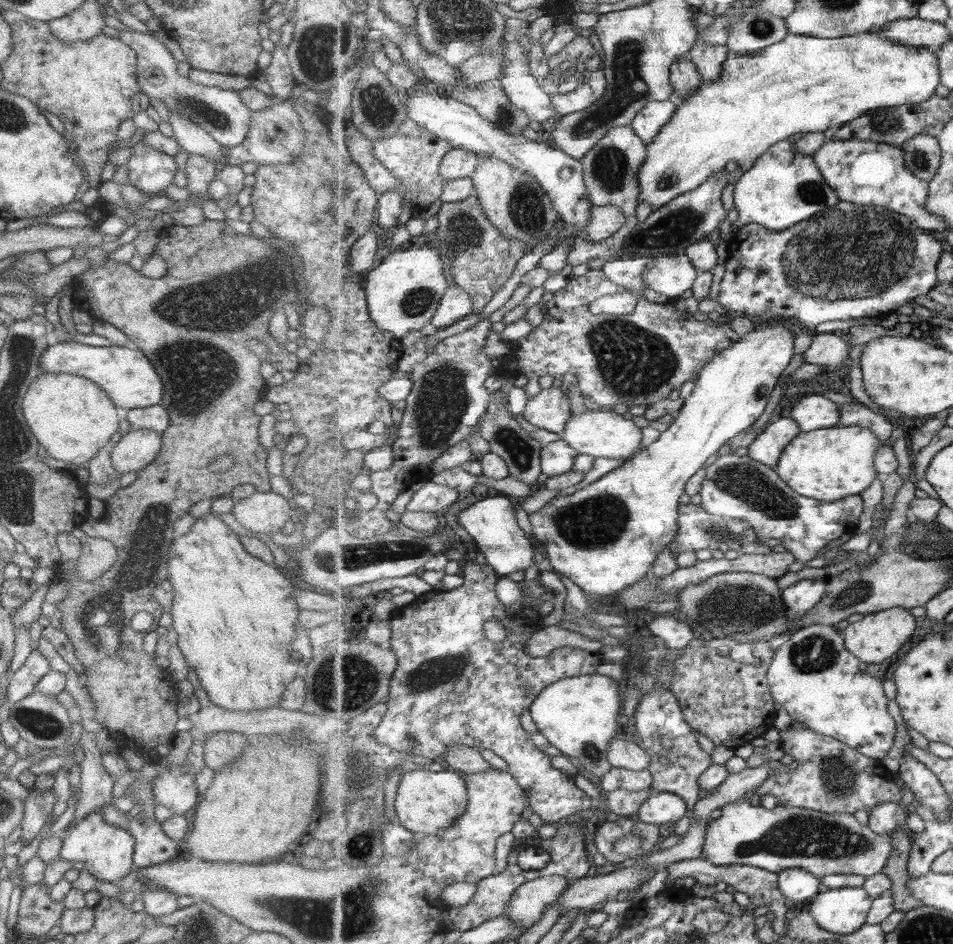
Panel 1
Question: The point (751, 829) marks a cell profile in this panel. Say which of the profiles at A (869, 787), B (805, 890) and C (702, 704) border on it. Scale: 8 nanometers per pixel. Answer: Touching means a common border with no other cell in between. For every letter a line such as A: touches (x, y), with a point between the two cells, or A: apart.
A: touches (814, 809)
B: touches (802, 869)
C: apart

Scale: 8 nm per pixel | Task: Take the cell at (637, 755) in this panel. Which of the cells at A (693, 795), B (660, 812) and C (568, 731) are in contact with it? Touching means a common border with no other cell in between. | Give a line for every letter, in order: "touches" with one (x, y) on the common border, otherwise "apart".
A: touches (646, 751)
B: apart
C: touches (608, 749)

